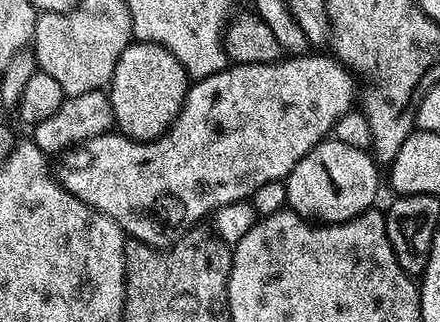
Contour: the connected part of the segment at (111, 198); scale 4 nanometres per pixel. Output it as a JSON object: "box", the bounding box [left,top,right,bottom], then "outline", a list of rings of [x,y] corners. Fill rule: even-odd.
{"box":[53,55,357,250],"outline":[[[295,55],[290,59],[270,61],[264,65],[235,63],[221,70],[217,75],[209,75],[205,79],[195,81],[187,90],[187,97],[183,101],[183,110],[179,112],[179,118],[156,141],[134,141],[132,137],[127,137],[118,131],[102,133],[62,154],[58,158],[59,166],[56,164],[53,169],[55,178],[63,184],[65,191],[69,191],[77,199],[84,201],[90,209],[96,209],[98,213],[103,213],[118,223],[128,238],[143,241],[147,245],[155,246],[156,249],[166,250],[175,242],[183,240],[190,230],[202,222],[199,221],[202,217],[210,218],[215,210],[220,209],[225,203],[246,201],[253,191],[257,191],[257,187],[261,187],[261,183],[273,183],[286,179],[293,171],[293,167],[297,167],[299,160],[334,130],[337,119],[341,119],[341,115],[352,112],[354,105],[351,104],[354,101],[356,104],[357,101],[357,89],[355,93],[357,78],[355,74],[347,66],[342,65],[340,61],[335,60],[334,56],[311,56]]]}

